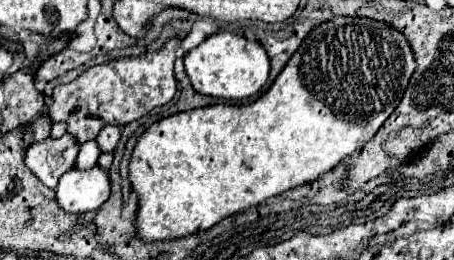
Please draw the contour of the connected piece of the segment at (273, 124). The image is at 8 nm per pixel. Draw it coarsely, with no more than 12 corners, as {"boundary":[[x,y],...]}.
{"boundary":[[335,16],[249,106],[155,122],[137,236],[173,240],[361,150],[415,60]]}

